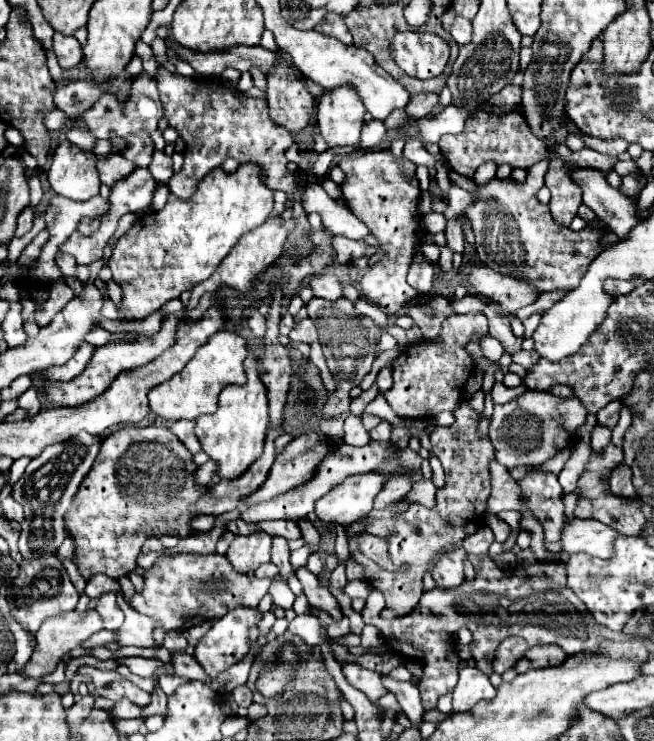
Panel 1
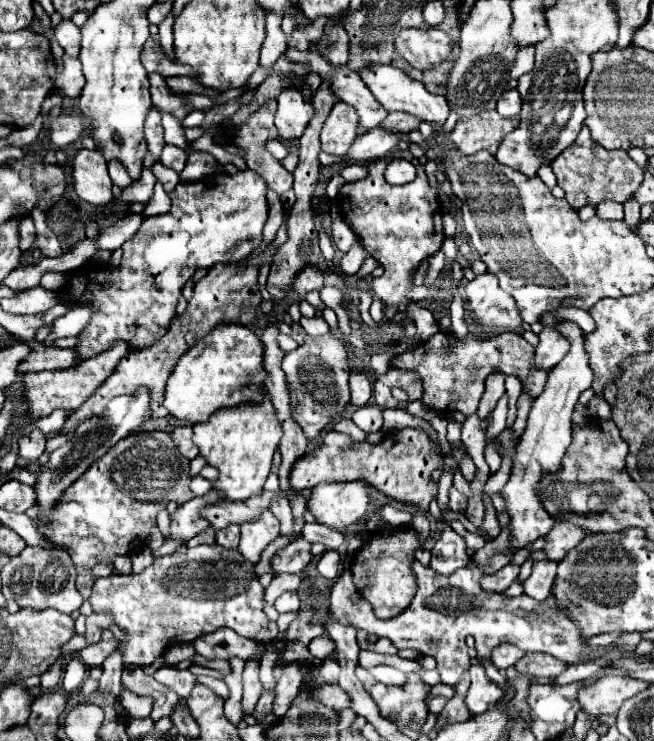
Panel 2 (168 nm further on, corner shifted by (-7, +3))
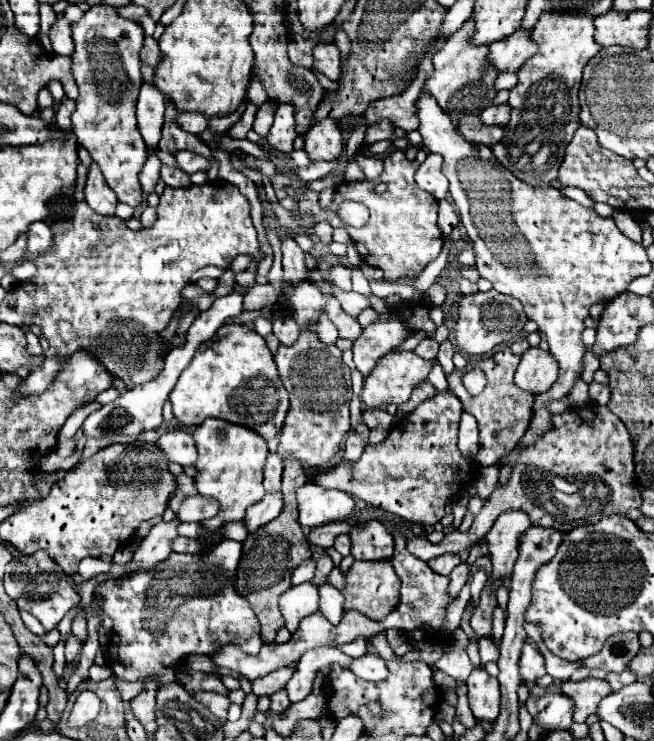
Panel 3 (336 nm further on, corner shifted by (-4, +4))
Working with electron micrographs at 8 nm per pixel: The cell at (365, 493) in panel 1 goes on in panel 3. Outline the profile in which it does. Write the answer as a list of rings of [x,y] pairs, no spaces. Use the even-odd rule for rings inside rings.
[[[306,482],[298,492],[298,510],[302,526],[322,526],[348,520],[354,514],[354,498],[342,490],[322,490],[322,486]]]

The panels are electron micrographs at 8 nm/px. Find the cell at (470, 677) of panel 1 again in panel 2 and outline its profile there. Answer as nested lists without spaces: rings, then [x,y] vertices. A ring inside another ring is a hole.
[[[473,665],[469,669],[469,673],[471,673],[471,687],[469,687],[469,693],[465,697],[465,703],[467,703],[471,713],[481,715],[503,697],[503,691],[499,689],[497,683],[493,683],[485,675],[483,665]]]

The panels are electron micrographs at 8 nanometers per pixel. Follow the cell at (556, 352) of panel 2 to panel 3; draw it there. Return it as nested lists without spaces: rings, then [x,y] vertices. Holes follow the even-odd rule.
[[[528,348],[518,364],[514,382],[532,394],[548,390],[558,376],[558,362],[556,358],[542,348]]]

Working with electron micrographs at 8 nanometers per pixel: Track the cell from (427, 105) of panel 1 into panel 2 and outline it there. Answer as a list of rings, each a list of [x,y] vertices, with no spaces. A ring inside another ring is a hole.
[[[389,113],[387,119],[381,123],[381,129],[389,133],[409,133],[419,127],[419,119],[409,113]]]

